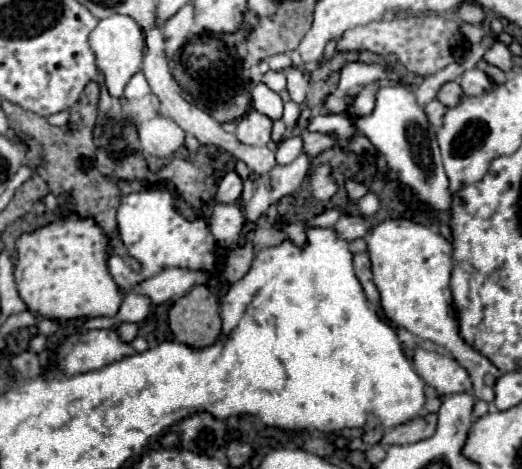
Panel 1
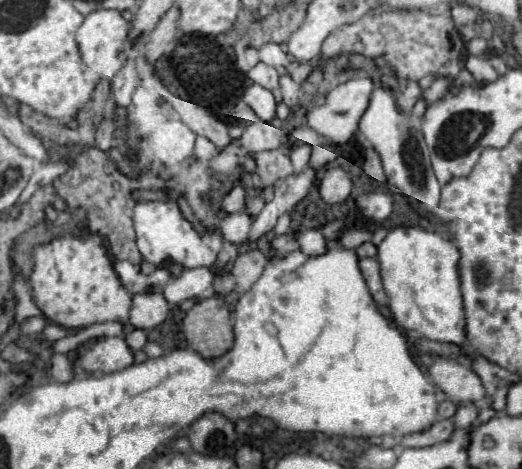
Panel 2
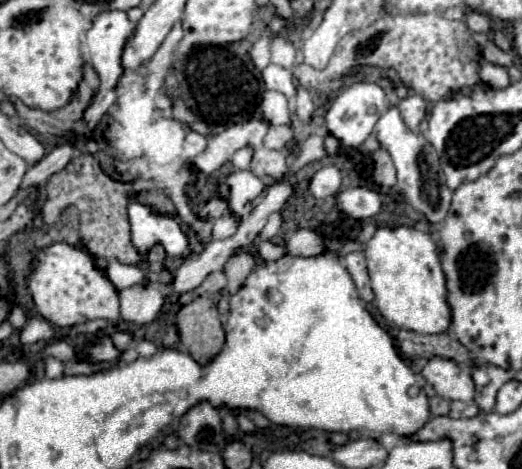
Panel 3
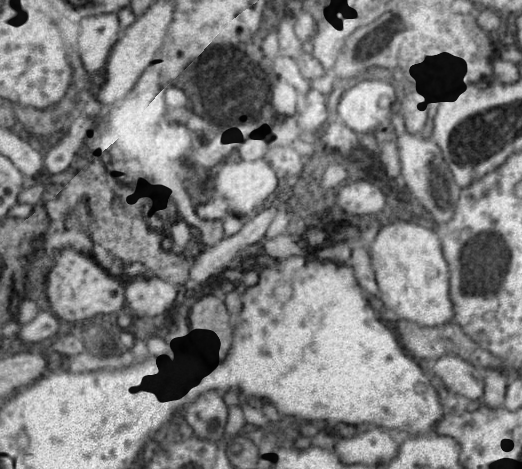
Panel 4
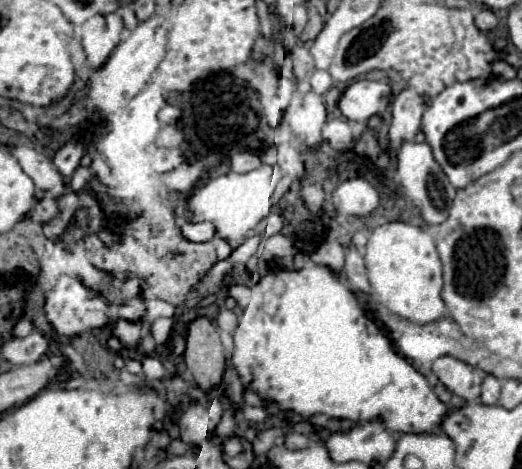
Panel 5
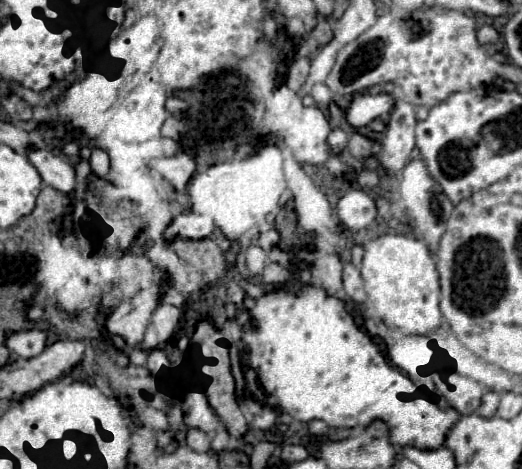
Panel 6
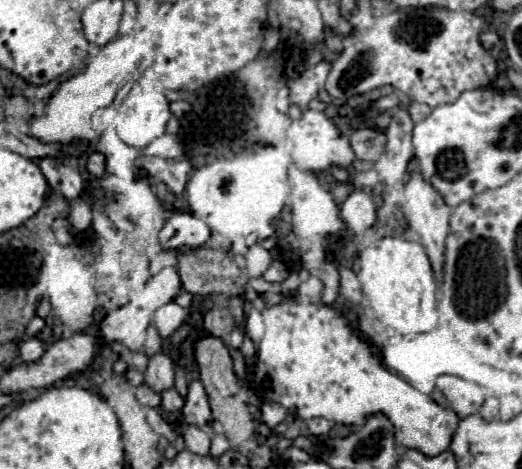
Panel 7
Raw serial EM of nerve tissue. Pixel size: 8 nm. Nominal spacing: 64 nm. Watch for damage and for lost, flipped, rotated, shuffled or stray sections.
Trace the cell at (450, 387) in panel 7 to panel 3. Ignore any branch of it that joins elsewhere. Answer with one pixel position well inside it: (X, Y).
(451, 381)

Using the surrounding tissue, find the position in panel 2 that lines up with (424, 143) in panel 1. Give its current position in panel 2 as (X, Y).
(413, 139)

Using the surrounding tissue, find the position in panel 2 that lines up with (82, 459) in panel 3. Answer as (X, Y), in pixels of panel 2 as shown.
(93, 463)

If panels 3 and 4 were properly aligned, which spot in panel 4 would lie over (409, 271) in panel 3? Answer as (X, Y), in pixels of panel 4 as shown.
(416, 264)

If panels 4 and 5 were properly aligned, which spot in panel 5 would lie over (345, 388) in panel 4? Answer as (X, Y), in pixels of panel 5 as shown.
(340, 385)

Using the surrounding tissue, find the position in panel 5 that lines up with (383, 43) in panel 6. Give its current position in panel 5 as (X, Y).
(385, 33)

